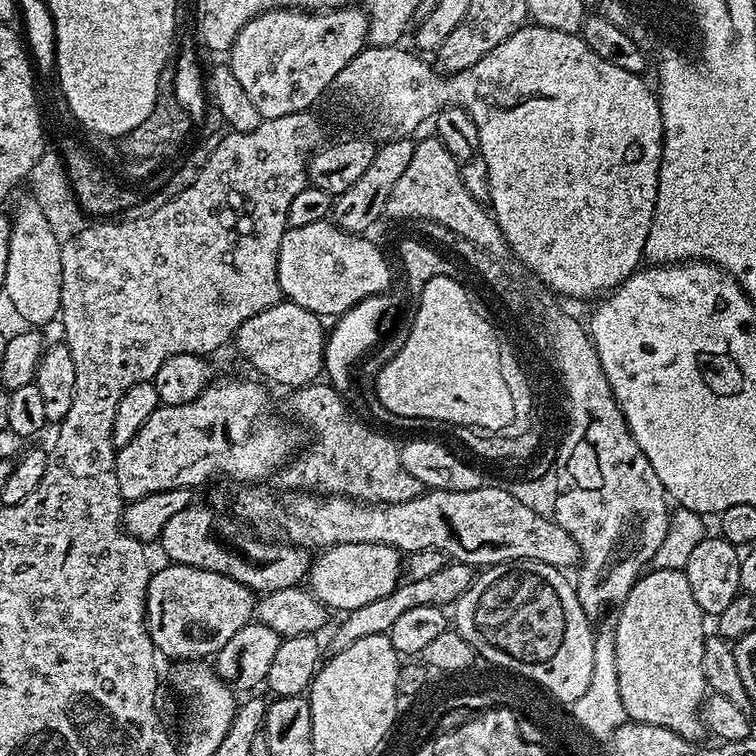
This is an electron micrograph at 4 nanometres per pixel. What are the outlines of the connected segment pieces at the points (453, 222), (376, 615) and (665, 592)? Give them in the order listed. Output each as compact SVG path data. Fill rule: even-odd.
M435 138L415 141L414 156L406 174L398 178L388 200L387 215L396 220L432 220L446 226L457 236L465 240L475 240L479 248L487 249L488 240L500 236L500 228L489 209L481 201L473 198L462 182L460 167L452 155L442 146L442 142Z
M455 562L445 563L438 574L430 574L430 578L418 578L417 580L405 579L396 585L394 591L386 594L386 598L377 598L375 602L369 602L366 606L358 606L358 610L347 613L344 620L336 628L332 636L332 648L339 650L358 642L358 638L370 638L371 636L382 636L388 633L394 626L394 622L406 610L414 610L414 606L452 606L456 599L472 585L474 579L474 568L471 564L457 564Z
M652 568L651 570L645 571L640 579L634 582L630 594L624 599L624 603L619 605L618 612L620 612L620 618L614 622L616 629L618 690L622 694L622 706L624 707L627 719L638 723L650 723L654 726L662 726L667 728L667 730L672 730L674 734L678 734L686 740L693 742L699 741L699 736L702 734L705 735L706 732L702 709L706 699L706 693L709 691L709 686L704 677L704 670L702 668L702 652L706 639L706 631L704 632L706 613L698 606L698 602L694 602L694 593L690 591L690 582L686 578L686 574L683 570L670 570L669 568Z

